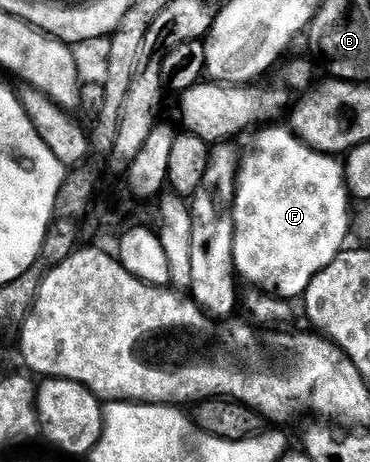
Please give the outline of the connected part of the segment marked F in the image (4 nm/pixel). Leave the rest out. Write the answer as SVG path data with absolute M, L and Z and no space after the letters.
M269 125L258 130L256 135L257 140L254 141L253 148L246 155L244 152L237 172L237 196L233 202L233 263L237 266L238 276L244 280L247 278L253 283L258 283L261 286L258 288L264 289L282 300L293 301L296 295L297 298L304 296L313 278L323 269L327 269L327 265L331 265L331 261L335 261L335 257L341 251L346 250L348 243L345 242L349 239L349 223L351 227L351 215L349 219L351 192L349 184L345 182L345 165L338 156L328 155L325 151L317 151L315 148L309 147L298 135L293 134L288 126Z

